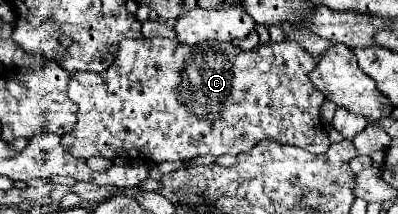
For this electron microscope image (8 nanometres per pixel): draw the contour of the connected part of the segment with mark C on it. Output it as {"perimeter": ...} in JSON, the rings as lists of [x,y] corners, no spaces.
{"perimeter":[[[125,38],[119,46],[117,58],[113,60],[113,64],[101,72],[77,72],[71,82],[69,82],[69,98],[77,102],[79,112],[77,112],[77,124],[71,132],[67,132],[61,138],[61,146],[77,160],[87,160],[91,156],[103,156],[103,158],[145,158],[151,160],[153,164],[161,164],[161,162],[187,162],[193,160],[197,156],[223,156],[223,154],[241,154],[251,150],[253,144],[261,142],[261,140],[275,140],[279,144],[291,144],[291,146],[299,146],[307,152],[325,152],[329,148],[329,138],[325,134],[325,130],[321,128],[321,120],[319,120],[319,108],[325,100],[325,96],[315,90],[315,86],[309,80],[309,72],[315,70],[317,66],[317,58],[313,58],[305,48],[301,48],[295,40],[283,40],[283,42],[267,42],[261,44],[249,52],[239,50],[237,46],[233,46],[231,42],[205,42],[205,44],[197,44],[197,46],[189,46],[189,44],[181,44],[177,40],[169,40],[169,38]]]}

